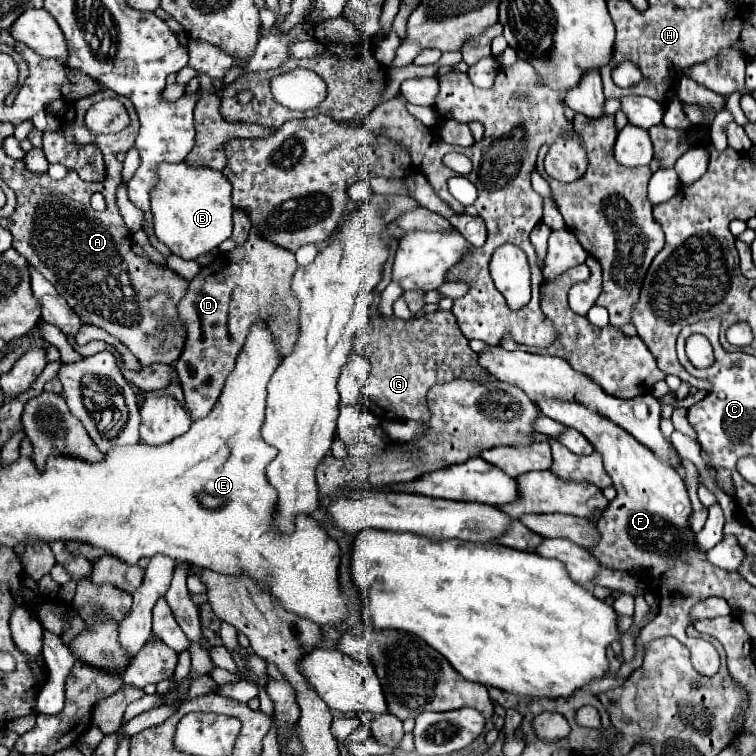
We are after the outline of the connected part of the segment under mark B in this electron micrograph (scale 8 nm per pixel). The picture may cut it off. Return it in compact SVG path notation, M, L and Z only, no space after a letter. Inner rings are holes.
M162 164L158 188L152 192L152 214L156 238L182 260L196 260L210 254L232 234L230 182L222 172L210 168L190 168L186 164Z

